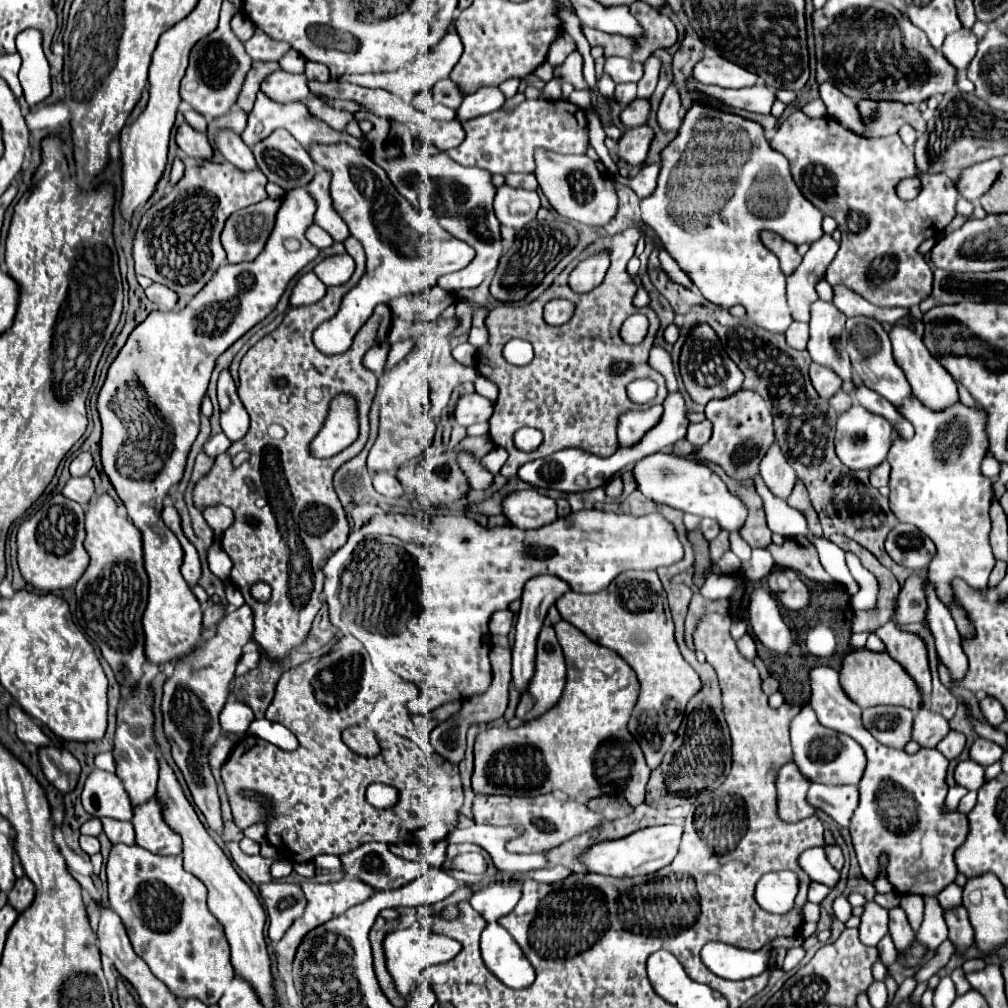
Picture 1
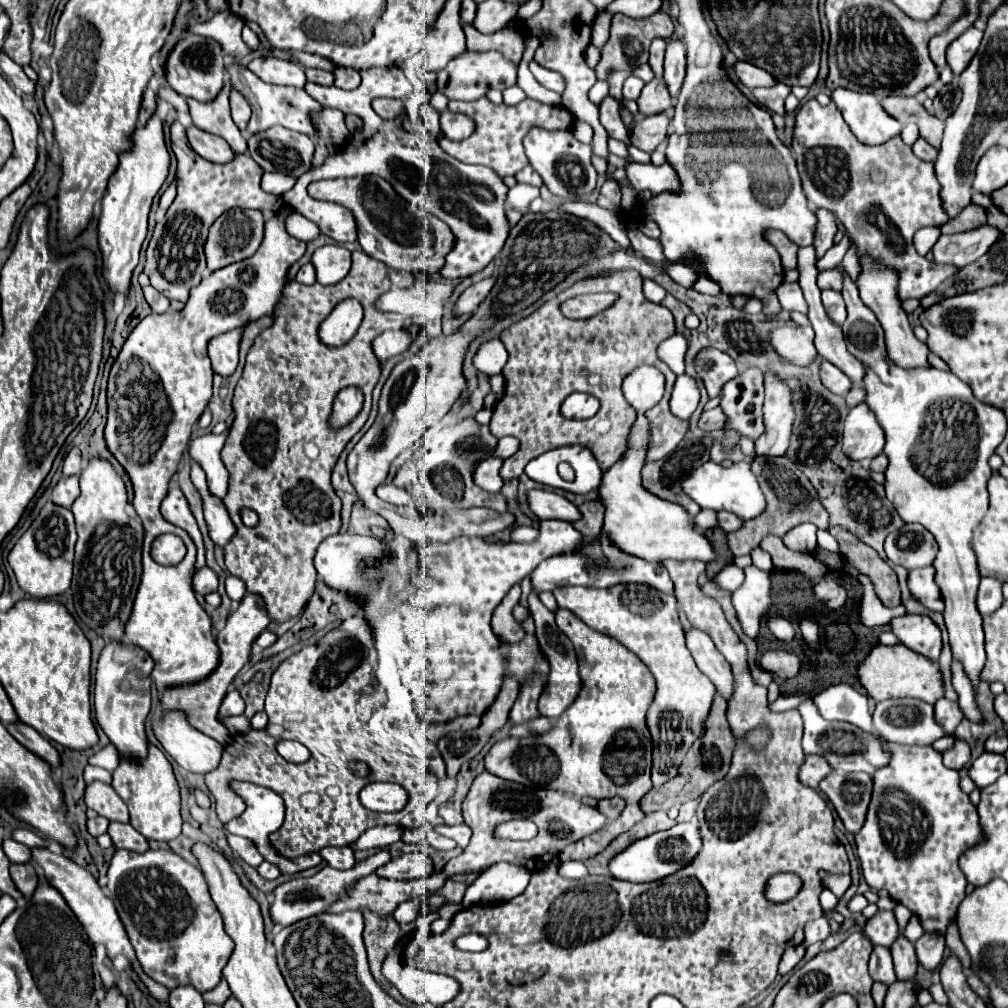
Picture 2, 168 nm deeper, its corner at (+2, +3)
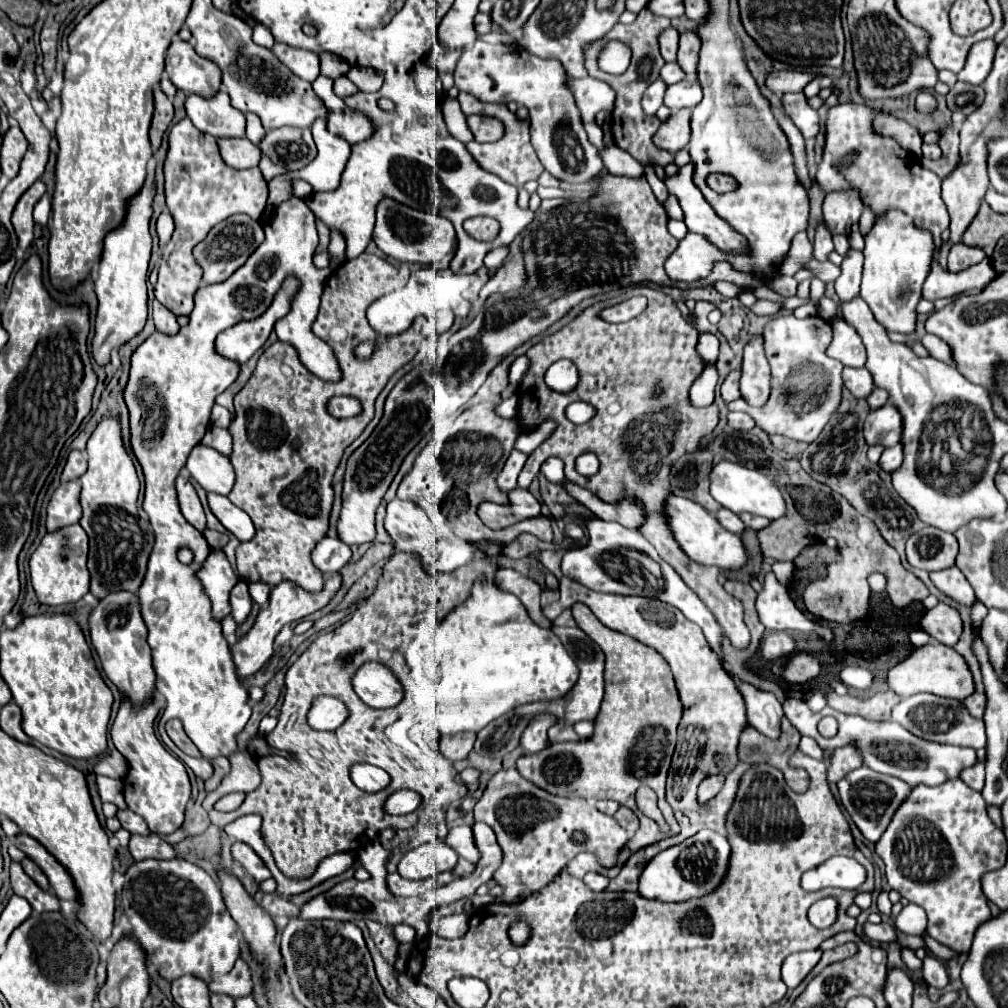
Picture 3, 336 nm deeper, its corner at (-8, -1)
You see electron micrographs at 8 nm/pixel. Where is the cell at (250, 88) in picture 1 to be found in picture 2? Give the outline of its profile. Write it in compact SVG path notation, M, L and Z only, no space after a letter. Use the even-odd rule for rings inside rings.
M231 88L231 116L233 116L233 122L241 128L241 132L245 134L245 126L249 122L249 116L251 116L251 108L249 104L245 102L245 98L241 94L237 94L233 88Z

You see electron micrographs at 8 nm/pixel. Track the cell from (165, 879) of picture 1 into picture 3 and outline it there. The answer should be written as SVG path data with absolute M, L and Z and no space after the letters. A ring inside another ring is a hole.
M183 858L135 862L125 874L121 902L133 926L133 934L147 952L149 962L167 964L167 968L161 970L161 976L169 982L185 974L195 974L201 980L211 982L217 976L225 976L239 958L241 938L237 932L237 924L223 904L219 884L197 864L191 864Z

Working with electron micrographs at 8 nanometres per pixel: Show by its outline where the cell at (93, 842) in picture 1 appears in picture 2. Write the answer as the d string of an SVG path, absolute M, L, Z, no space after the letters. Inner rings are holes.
M97 816L95 820L87 820L87 832L93 838L97 838L97 836L101 836L101 834L107 832L107 824L109 824L109 820L105 820L103 816Z

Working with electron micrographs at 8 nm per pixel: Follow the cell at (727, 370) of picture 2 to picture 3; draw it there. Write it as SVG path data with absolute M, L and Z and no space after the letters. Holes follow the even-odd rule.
M733 370L721 384L721 396L725 402L733 402L741 396L739 392L739 378L741 378L741 370Z

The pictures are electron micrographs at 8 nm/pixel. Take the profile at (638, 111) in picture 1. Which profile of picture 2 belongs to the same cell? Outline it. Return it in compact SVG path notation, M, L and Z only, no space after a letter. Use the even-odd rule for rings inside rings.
M651 80L649 84L645 84L641 96L637 98L637 106L643 116L661 114L671 108L671 98L665 88L665 80Z

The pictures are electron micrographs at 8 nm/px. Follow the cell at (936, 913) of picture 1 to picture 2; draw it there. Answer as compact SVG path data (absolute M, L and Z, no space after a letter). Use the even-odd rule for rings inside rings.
M925 932L917 942L915 942L915 952L917 952L917 960L927 968L927 970L935 970L941 960L943 960L943 952L945 952L945 938L937 932Z

